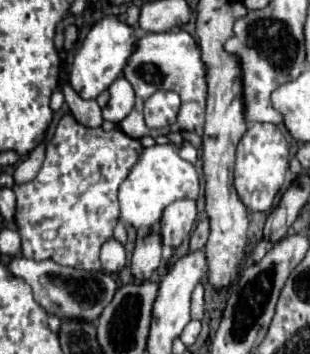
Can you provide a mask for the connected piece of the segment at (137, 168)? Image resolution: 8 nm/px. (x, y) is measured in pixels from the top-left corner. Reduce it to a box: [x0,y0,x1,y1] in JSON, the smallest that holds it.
[119,144,199,228]

